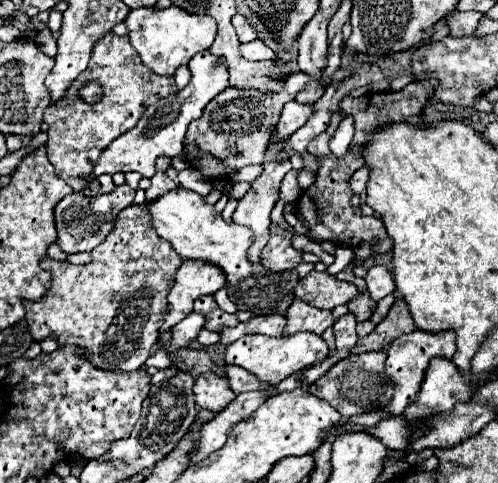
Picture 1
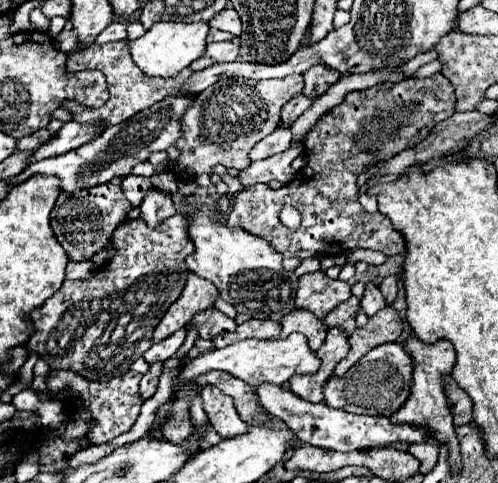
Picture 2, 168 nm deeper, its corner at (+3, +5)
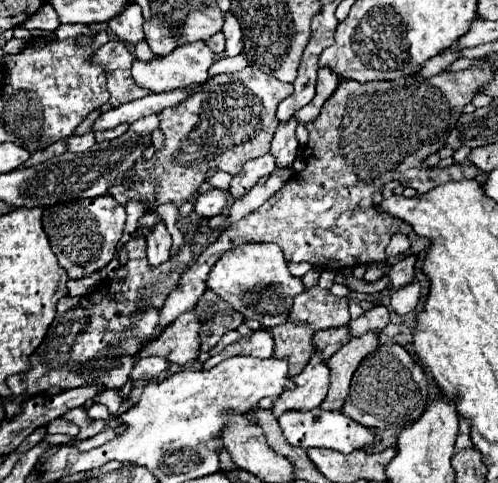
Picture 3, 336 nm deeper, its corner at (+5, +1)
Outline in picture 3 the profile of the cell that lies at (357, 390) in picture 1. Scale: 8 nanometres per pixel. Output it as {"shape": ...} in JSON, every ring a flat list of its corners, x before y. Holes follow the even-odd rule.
{"shape":[[382,343,358,367,342,413,370,429,402,429,422,415,428,403,428,383,422,367,396,343]]}

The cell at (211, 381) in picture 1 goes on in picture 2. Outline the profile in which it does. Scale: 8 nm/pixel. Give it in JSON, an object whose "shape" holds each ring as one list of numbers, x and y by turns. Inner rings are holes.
{"shape":[[206,385,202,391,204,399,204,411,212,423,212,427,220,433,222,439,230,439,236,435,248,433,248,425,240,419,238,411,234,409,232,399,224,395,222,391,216,391,216,387]]}

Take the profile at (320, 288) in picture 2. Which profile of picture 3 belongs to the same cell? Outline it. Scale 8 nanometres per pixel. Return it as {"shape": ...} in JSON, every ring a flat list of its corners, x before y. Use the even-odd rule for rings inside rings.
{"shape":[[318,285,302,291,290,309,292,321,304,321,314,331,328,329,328,327,340,327,350,321,348,313,348,299,336,297,328,289,322,289]]}

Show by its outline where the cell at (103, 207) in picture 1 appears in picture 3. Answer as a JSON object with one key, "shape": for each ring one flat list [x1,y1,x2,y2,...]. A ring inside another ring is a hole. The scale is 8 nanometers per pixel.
{"shape":[[112,195,84,199,78,205,46,207,42,217,42,225,50,239,52,251,58,257,60,267,64,267,72,279,82,279,110,263,116,245,122,237,124,223,126,223,126,211]]}

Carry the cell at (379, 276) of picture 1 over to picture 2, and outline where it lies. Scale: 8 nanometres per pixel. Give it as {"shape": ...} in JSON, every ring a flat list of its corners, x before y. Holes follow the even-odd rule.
{"shape":[[372,283,366,285,366,293,364,293,362,301,360,301,360,307,368,317,372,317,374,313,378,313,380,309,386,307,386,301,384,301,384,297,382,297,382,293,380,293,380,289,376,285,372,285]]}

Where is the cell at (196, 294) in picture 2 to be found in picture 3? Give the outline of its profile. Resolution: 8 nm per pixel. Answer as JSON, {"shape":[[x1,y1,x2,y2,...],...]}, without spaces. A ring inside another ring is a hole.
{"shape":[[186,311,186,315,180,315,174,323,170,323,170,327,166,327,158,339,146,343,146,347,140,351,140,357,160,355,172,363,186,365,198,357,200,329,202,323,198,323,198,315,194,315,194,311]]}

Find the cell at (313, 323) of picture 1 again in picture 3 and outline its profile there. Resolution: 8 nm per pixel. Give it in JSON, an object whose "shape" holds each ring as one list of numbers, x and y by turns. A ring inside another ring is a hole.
{"shape":[[286,321,272,327,272,335,276,341,274,357,286,357,290,361,290,377,298,375,314,353,314,343,310,343,314,329,308,323]]}

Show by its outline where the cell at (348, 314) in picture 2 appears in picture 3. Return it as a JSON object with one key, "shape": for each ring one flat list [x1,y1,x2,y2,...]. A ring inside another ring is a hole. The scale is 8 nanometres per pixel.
{"shape":[[346,327,322,329,314,333,314,347,324,353,324,359,330,359,348,339,350,339,350,331,346,331]]}

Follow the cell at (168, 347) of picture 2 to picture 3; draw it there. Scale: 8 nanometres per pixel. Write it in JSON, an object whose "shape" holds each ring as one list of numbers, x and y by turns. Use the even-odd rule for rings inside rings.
{"shape":[[144,357,144,359,138,359,134,371,130,373,132,379,154,379,158,377,162,371,166,371,170,367,170,361,168,359,162,359,162,357]]}

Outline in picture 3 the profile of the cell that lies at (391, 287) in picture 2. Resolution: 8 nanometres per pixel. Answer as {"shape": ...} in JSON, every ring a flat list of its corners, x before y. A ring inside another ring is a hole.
{"shape":[[406,257,406,259,402,259,400,263,396,263,390,269,388,277,390,277,390,289,392,291,400,289,400,287,404,287,404,285,408,285,412,281,412,277,414,277,414,263,416,263,416,257]]}

